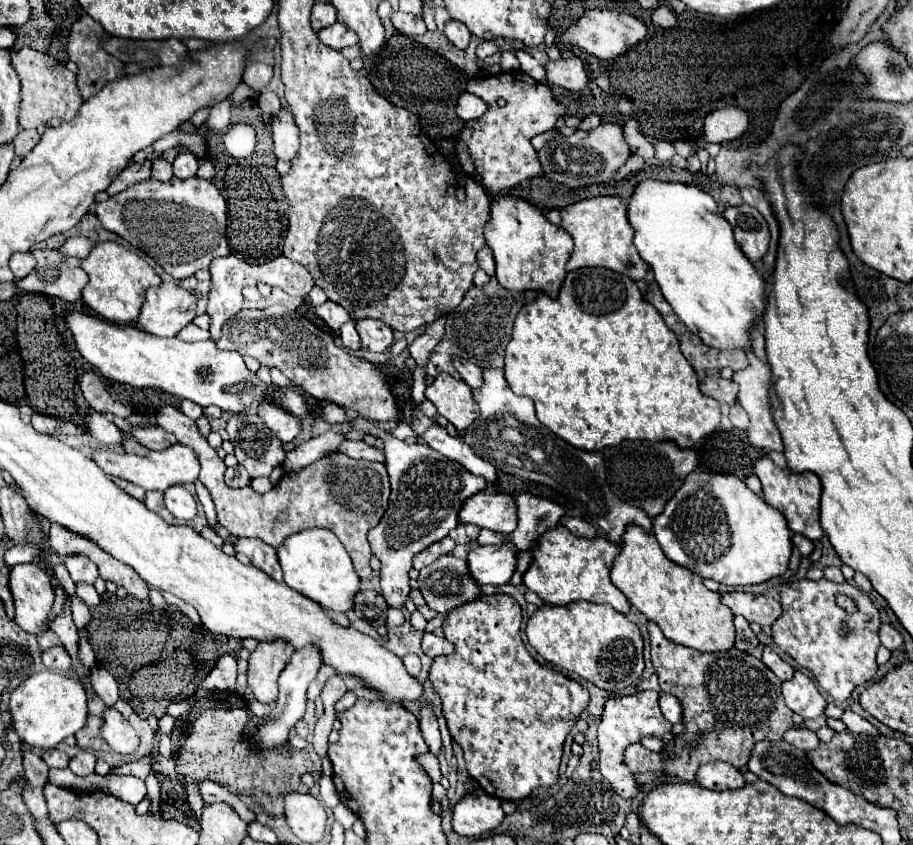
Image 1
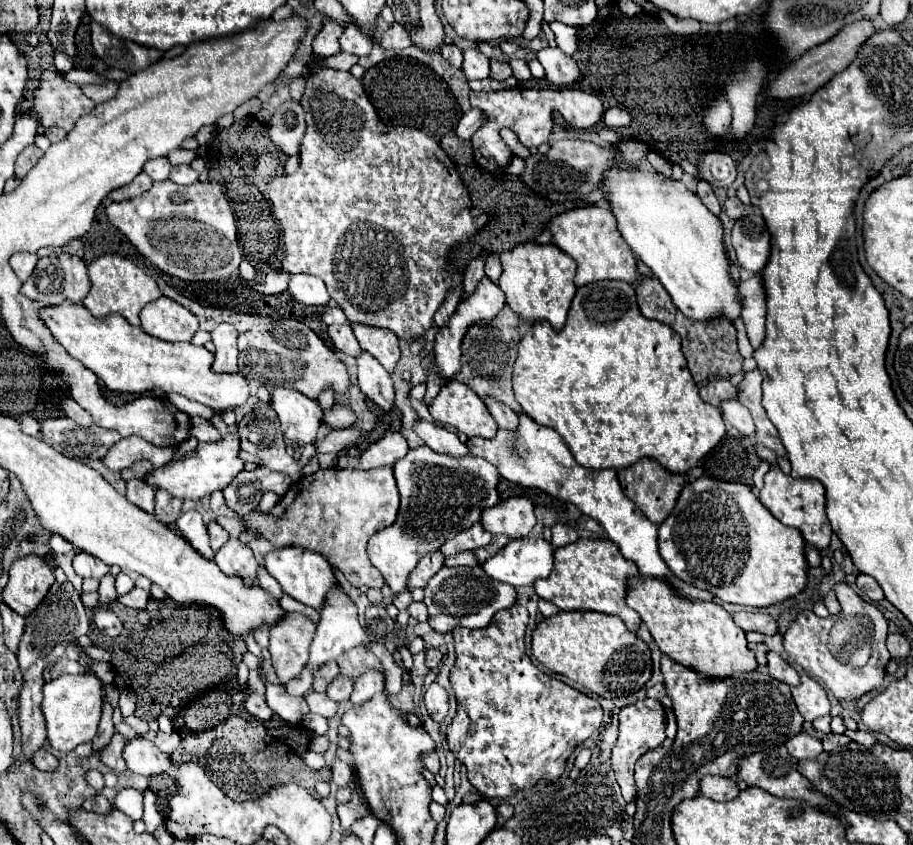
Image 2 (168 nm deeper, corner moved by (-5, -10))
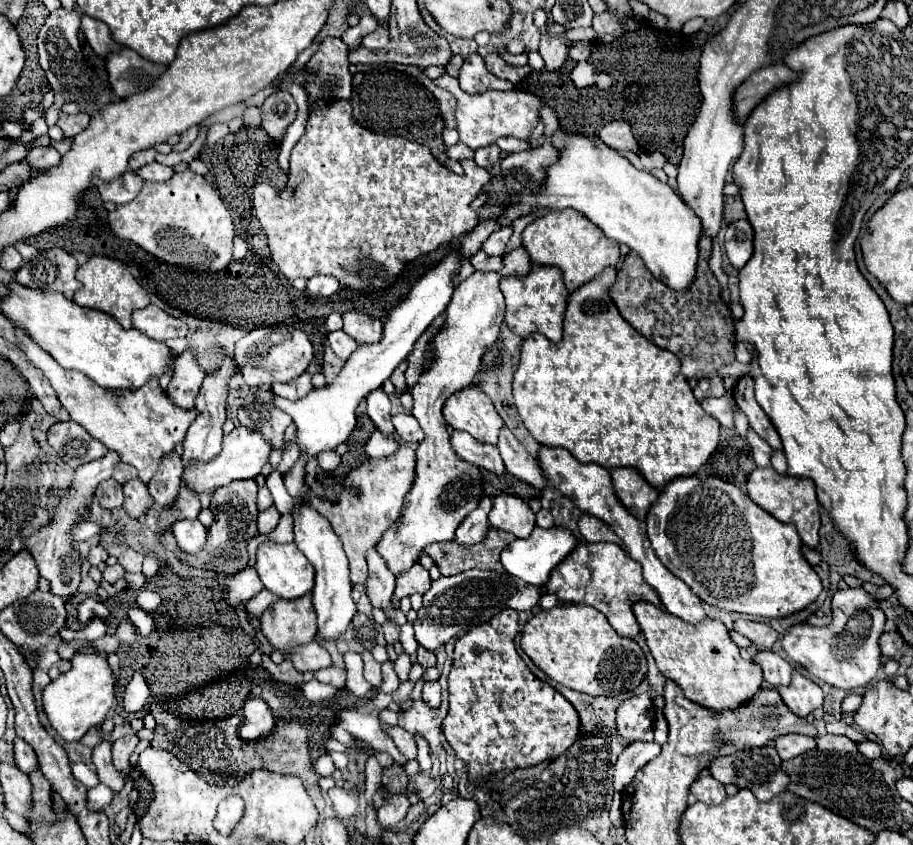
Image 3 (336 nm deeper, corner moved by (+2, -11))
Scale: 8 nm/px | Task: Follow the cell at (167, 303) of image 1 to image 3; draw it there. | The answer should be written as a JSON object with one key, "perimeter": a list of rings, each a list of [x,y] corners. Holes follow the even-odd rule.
{"perimeter":[[[150,304],[142,310],[136,310],[132,316],[132,326],[140,332],[144,332],[148,338],[154,338],[158,342],[166,342],[170,338],[186,336],[188,326],[170,314],[166,314],[162,308]]]}

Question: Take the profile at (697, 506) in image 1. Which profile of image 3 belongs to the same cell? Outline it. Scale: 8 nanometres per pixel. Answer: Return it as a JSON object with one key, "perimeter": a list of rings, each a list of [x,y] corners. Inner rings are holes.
{"perimeter":[[[720,478],[672,480],[652,504],[646,524],[660,562],[716,608],[780,618],[804,610],[822,592],[818,574],[800,552],[796,528],[778,522],[738,486]]]}

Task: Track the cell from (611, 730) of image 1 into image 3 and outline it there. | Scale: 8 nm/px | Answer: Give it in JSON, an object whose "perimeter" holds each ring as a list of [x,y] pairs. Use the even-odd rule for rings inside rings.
{"perimeter":[[[648,694],[634,696],[618,706],[616,732],[628,742],[638,742],[638,740],[652,742],[654,718],[656,718],[654,700]]]}

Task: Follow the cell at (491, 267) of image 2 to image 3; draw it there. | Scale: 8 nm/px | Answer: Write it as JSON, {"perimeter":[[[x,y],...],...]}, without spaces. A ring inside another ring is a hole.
{"perimeter":[[[482,250],[478,254],[472,256],[472,266],[480,272],[500,272],[504,268],[504,262],[502,262],[502,256],[488,256],[484,254]]]}

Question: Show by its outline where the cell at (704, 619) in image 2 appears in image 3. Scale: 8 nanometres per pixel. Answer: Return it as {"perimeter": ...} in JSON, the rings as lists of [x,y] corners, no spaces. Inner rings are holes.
{"perimeter":[[[636,602],[634,616],[646,636],[646,644],[666,678],[672,678],[692,702],[710,710],[736,708],[744,704],[762,684],[762,670],[740,656],[740,648],[728,638],[728,628],[716,618],[704,618],[700,624],[688,624],[668,610],[650,602]]]}

